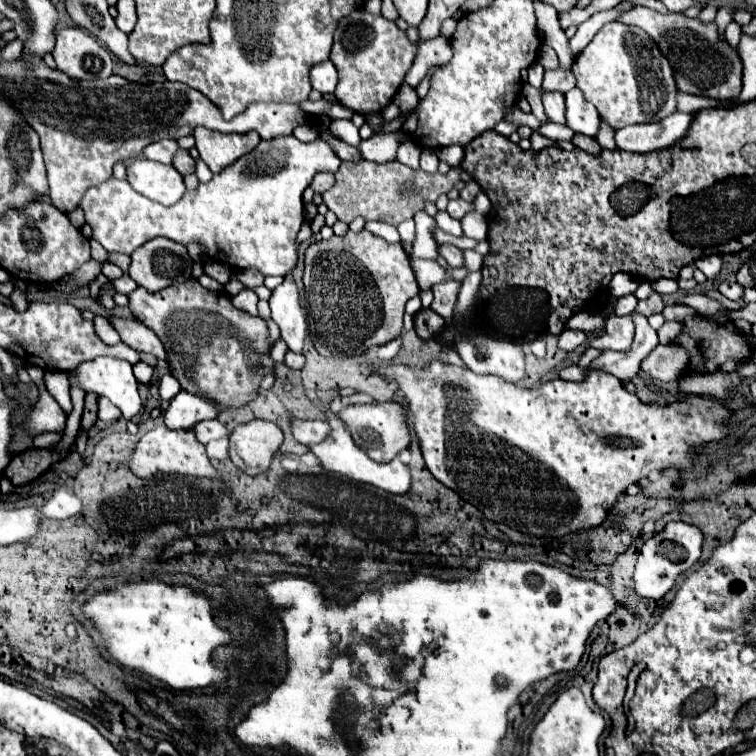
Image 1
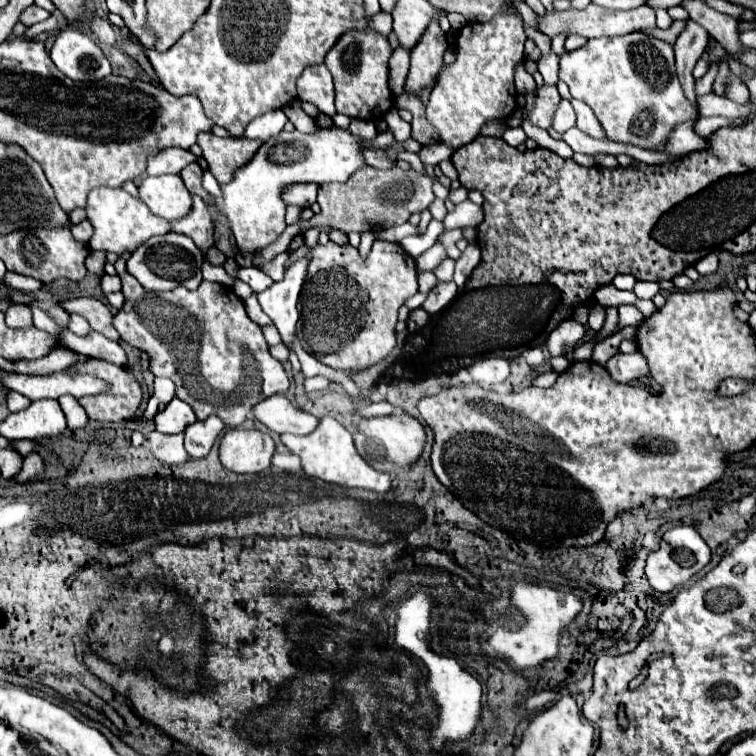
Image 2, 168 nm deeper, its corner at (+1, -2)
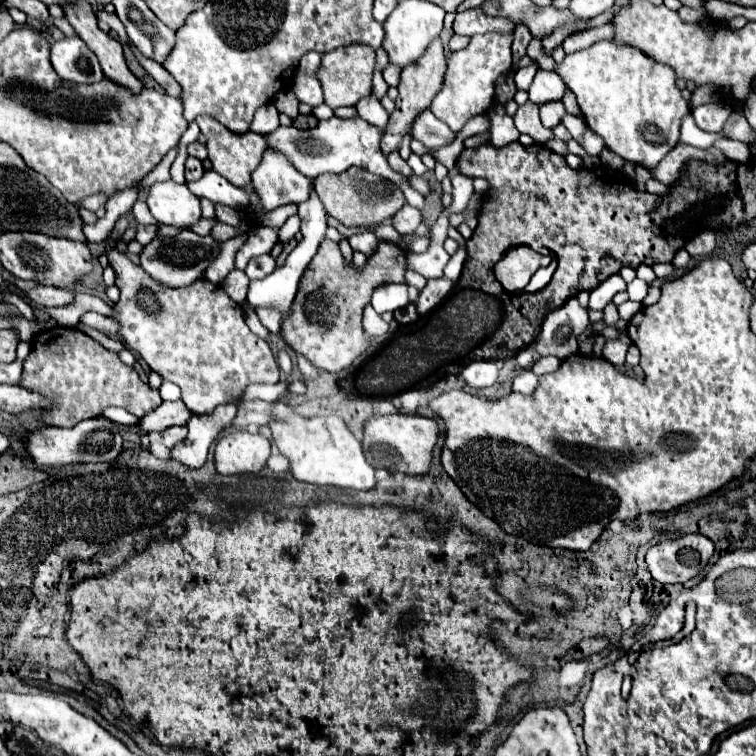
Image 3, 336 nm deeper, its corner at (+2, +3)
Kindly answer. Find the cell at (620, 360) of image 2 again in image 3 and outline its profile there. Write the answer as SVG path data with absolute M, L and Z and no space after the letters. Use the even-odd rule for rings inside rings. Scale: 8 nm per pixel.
M621 332L619 340L607 340L605 342L605 346L603 346L603 358L609 360L613 366L623 366L629 344L631 344L631 340L627 338L625 332Z

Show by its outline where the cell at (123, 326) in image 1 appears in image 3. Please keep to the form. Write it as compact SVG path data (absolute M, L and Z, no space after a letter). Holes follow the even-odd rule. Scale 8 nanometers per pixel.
M35 286L33 290L27 292L27 296L33 302L43 304L47 308L51 308L51 306L69 306L69 304L75 302L75 292L73 290L51 288L51 286Z

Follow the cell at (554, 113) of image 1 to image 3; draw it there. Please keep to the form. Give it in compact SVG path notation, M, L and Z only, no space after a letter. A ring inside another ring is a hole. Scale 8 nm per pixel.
M565 112L565 116L563 116L561 124L571 132L573 140L579 140L579 138L581 138L581 134L583 134L583 130L585 130L585 122L583 122L581 118L577 118L577 116L573 116L573 114L569 114L569 112Z

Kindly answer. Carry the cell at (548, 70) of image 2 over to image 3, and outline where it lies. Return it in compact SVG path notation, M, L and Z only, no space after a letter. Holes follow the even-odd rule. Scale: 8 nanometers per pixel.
M539 69L529 88L529 100L535 104L545 104L551 100L561 100L563 92L565 84L558 74Z

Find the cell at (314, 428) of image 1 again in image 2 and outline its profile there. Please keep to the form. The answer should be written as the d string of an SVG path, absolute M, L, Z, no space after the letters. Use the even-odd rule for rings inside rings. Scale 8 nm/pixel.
M272 395L252 409L252 419L260 421L274 433L308 435L318 425L318 419L302 409L296 409L284 395Z

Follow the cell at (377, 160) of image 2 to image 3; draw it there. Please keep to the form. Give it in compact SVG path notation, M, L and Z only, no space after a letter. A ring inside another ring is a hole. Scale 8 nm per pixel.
M393 152L391 156L387 156L387 162L389 162L389 166L391 168L395 168L399 174L403 174L403 176L409 176L409 172L411 172L411 168L407 166L407 162L397 154L397 152Z

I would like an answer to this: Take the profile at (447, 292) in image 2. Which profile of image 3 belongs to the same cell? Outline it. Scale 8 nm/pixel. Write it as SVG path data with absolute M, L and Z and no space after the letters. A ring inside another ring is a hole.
M435 278L435 280L429 280L427 286L421 290L419 294L419 300L417 300L417 312L419 314L425 314L429 312L431 308L435 308L445 296L447 292L451 290L453 282L447 280L447 278Z

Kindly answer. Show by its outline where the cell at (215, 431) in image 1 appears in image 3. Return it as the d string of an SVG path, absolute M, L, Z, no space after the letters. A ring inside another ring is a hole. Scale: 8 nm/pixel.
M223 404L217 406L211 414L197 416L193 414L187 422L189 434L185 440L181 440L177 446L171 448L171 458L189 464L191 468L201 468L207 460L207 450L211 442L227 428L231 426L233 418L237 414L235 404Z

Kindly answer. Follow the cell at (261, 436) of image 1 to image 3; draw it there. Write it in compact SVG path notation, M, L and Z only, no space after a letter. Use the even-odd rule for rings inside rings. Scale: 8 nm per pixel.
M247 430L227 432L215 446L215 468L221 474L249 474L259 472L271 454L271 442L263 434L251 434Z

